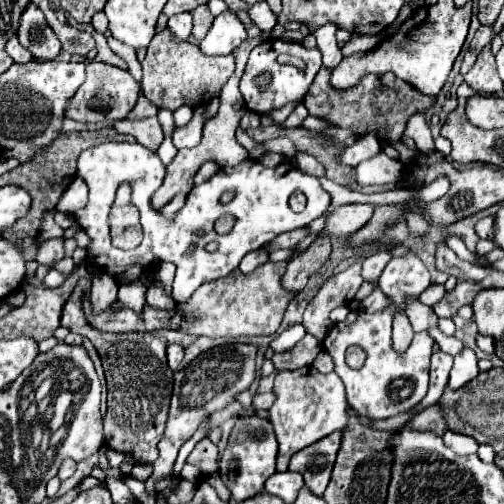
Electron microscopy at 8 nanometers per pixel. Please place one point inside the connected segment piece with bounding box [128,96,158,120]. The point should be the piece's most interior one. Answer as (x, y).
(143, 109)

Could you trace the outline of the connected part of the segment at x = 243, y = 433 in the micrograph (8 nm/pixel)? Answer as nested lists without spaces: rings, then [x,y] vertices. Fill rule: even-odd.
[[[242,416],[236,420],[228,446],[222,452],[220,470],[218,470],[222,482],[226,484],[226,488],[230,488],[232,498],[236,502],[248,500],[264,490],[266,478],[270,478],[276,472],[276,450],[278,450],[278,442],[274,438],[270,420],[258,416]]]

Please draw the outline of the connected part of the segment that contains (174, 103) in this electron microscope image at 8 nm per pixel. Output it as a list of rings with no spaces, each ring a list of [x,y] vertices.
[[[168,26],[158,32],[150,46],[148,46],[148,54],[142,62],[142,70],[140,70],[140,62],[136,58],[136,50],[114,40],[108,32],[106,32],[106,38],[108,38],[108,44],[110,48],[126,60],[128,64],[128,70],[130,74],[140,82],[142,78],[142,92],[144,96],[158,108],[166,108],[166,110],[176,110],[184,104],[196,108],[196,106],[206,106],[212,98],[218,96],[218,92],[222,90],[222,86],[228,82],[228,78],[232,76],[234,72],[234,58],[228,54],[228,56],[206,56],[202,54],[202,50],[192,44],[192,42],[178,42],[174,38],[174,34],[168,30]]]

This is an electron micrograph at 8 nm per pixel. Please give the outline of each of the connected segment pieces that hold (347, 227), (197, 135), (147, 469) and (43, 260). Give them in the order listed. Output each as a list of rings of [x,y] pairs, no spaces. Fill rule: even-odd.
[[[342,204],[326,218],[324,232],[332,236],[352,234],[372,218],[372,212],[374,204]]]
[[[194,116],[186,126],[177,127],[172,134],[173,144],[176,148],[193,148],[200,144],[202,140],[202,130],[204,126],[204,118],[202,116]]]
[[[136,462],[130,474],[132,474],[136,480],[144,482],[144,480],[148,480],[148,478],[152,476],[152,464],[148,464],[148,462]]]
[[[50,238],[46,242],[42,242],[38,246],[38,254],[36,254],[36,262],[38,264],[46,264],[52,266],[54,262],[58,262],[64,256],[64,246],[62,246],[62,238]]]

